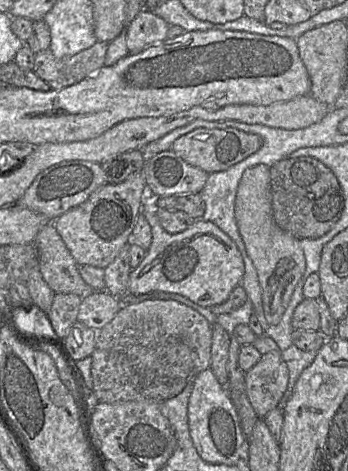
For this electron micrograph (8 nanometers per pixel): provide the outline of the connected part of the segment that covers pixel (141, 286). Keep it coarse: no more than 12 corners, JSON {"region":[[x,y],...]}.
{"region":[[152,203],[152,242],[129,275],[129,295],[225,302],[244,261],[216,224],[170,234]]}

